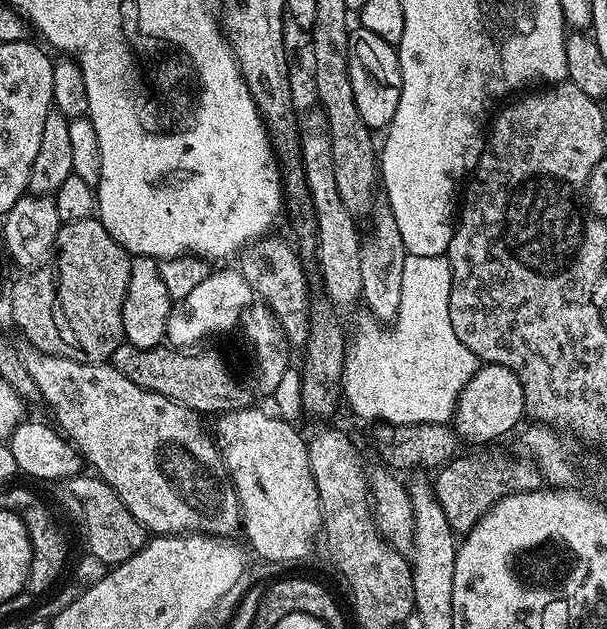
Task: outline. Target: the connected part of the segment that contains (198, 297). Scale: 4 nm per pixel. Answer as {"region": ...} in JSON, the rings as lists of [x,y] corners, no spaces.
{"region":[[[218,267],[210,272],[184,299],[173,302],[168,315],[166,341],[174,347],[190,347],[193,341],[206,337],[209,333],[226,333],[243,320],[252,304],[252,294],[244,275],[237,268]]]}

